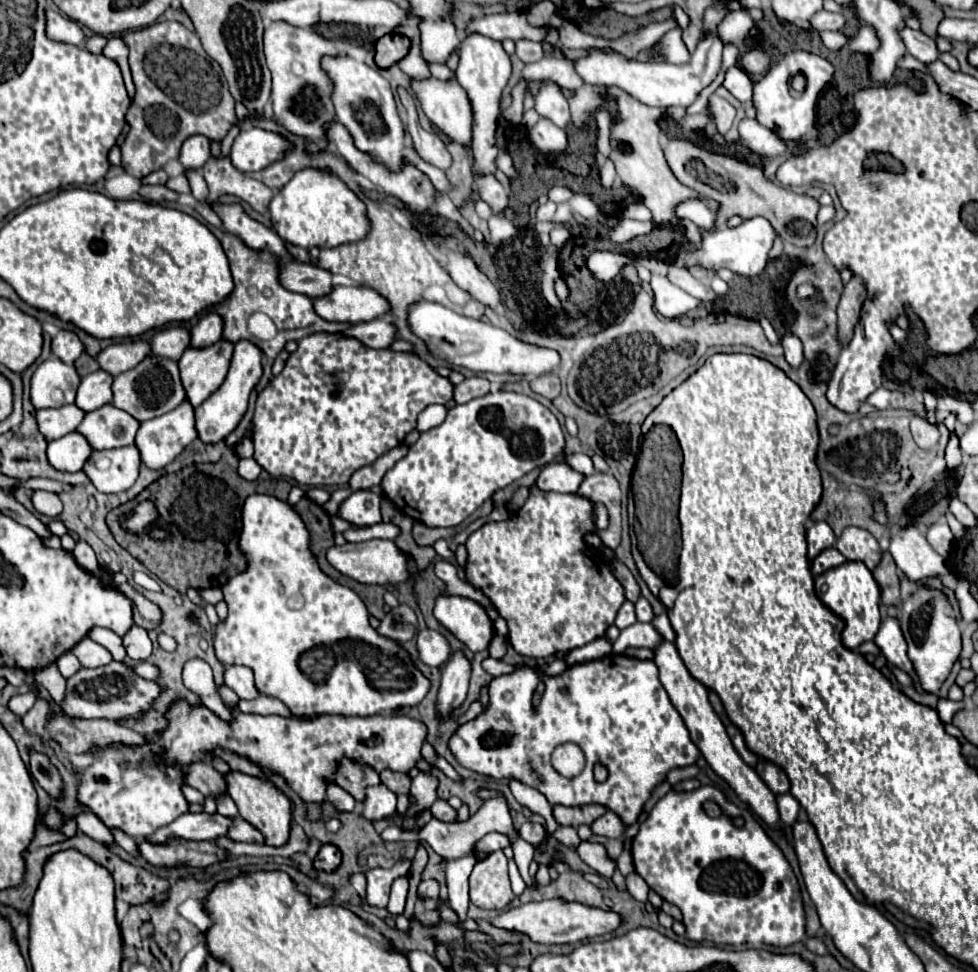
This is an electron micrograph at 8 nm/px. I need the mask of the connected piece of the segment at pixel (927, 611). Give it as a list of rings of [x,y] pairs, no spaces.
[[[919,585],[901,605],[901,631],[905,635],[905,641],[909,645],[909,659],[915,665],[915,671],[919,675],[919,681],[925,691],[935,693],[941,683],[947,679],[955,659],[961,653],[961,629],[959,621],[953,615],[947,615],[947,609],[951,607],[949,597],[939,591],[931,589],[927,585]]]

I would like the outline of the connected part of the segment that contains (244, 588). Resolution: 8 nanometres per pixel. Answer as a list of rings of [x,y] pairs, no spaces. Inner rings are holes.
[[[293,486],[287,501],[281,501],[273,495],[249,495],[243,503],[241,511],[241,533],[239,533],[239,551],[247,559],[247,569],[223,585],[223,597],[227,601],[229,613],[225,621],[219,621],[213,637],[215,655],[223,665],[245,665],[253,671],[255,687],[263,695],[277,697],[283,701],[295,715],[359,715],[367,717],[373,715],[391,715],[393,709],[400,707],[416,707],[431,689],[431,681],[413,665],[409,653],[395,643],[393,639],[383,639],[371,625],[369,613],[355,591],[335,583],[331,577],[319,571],[319,563],[315,555],[311,555],[311,535],[295,511],[295,505],[305,493]],[[339,639],[361,639],[365,643],[379,643],[379,649],[385,653],[395,653],[405,661],[405,667],[411,675],[411,685],[407,689],[375,689],[367,683],[367,677],[359,669],[355,661],[341,661],[337,663],[329,677],[323,681],[311,681],[297,665],[299,655],[307,649],[315,647],[317,643],[335,643]]]

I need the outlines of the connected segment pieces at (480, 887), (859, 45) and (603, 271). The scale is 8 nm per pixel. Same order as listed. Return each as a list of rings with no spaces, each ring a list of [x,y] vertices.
[[[503,851],[489,853],[485,861],[479,861],[469,877],[471,903],[481,909],[503,909],[511,903],[513,891],[507,875],[507,857]]]
[[[861,23],[861,27],[859,27],[857,35],[855,35],[853,39],[849,39],[847,43],[849,43],[849,47],[851,47],[853,51],[861,51],[861,53],[867,53],[867,55],[875,53],[877,47],[879,47],[879,39],[877,39],[877,35],[875,35],[875,29],[871,29],[871,27],[863,25],[863,23]]]
[[[595,251],[589,259],[587,259],[587,267],[591,269],[591,273],[601,279],[601,281],[609,281],[613,279],[619,269],[623,265],[627,265],[629,259],[625,255],[617,255],[617,253],[607,253],[607,251]]]

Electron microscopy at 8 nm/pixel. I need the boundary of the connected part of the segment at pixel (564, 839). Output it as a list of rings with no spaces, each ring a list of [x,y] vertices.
[[[557,827],[557,831],[553,833],[553,839],[557,839],[559,843],[563,843],[569,849],[575,849],[581,841],[575,827]]]

